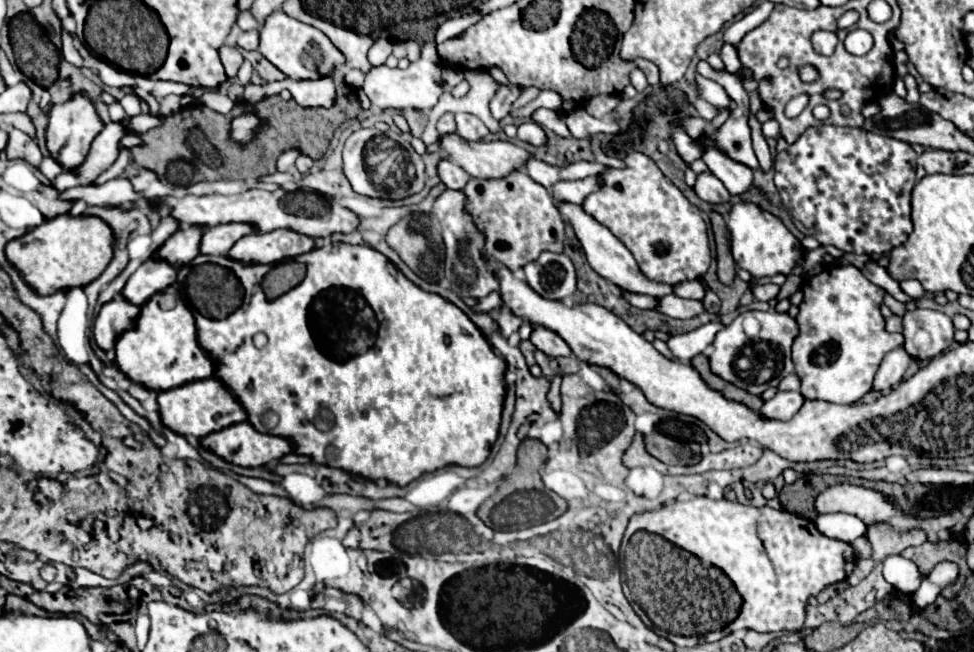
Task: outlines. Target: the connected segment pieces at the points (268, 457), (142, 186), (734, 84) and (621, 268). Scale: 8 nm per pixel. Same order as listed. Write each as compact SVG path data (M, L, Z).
M249 422L233 424L231 428L223 428L223 432L213 432L211 436L205 436L201 444L237 466L267 466L269 462L295 452L295 446L289 440L261 434Z
M141 170L137 176L131 178L131 184L133 184L133 188L135 188L137 192L141 192L141 190L147 190L149 184L151 184L155 178L157 178L157 176L155 176L153 170Z
M705 60L697 62L697 72L705 78L719 82L727 90L727 94L735 100L735 110L731 112L731 118L727 119L723 128L714 129L710 124L711 138L733 160L739 160L749 168L757 168L759 162L751 146L751 130L749 130L749 94L745 92L743 84L737 80L737 76L725 70L723 72L713 70Z
M557 202L557 208L559 208L561 216L567 218L569 224L573 226L573 232L575 232L575 236L579 238L579 242L581 242L581 246L583 246L583 250L585 250L585 256L587 256L591 268L593 268L599 276L603 276L605 280L613 282L615 286L619 286L619 288L623 288L623 290L637 292L637 294L663 296L663 294L669 294L669 292L673 290L673 288L667 286L667 284L655 284L655 282L647 280L647 278L641 274L641 270L639 270L639 266L637 266L633 254L625 248L625 244L623 244L619 238L615 238L615 236L613 236L603 224L599 224L593 216L589 216L581 206L571 204L571 202Z

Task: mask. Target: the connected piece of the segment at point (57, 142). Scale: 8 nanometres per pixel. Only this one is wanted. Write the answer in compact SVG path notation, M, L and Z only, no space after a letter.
M77 94L71 102L53 104L49 112L49 126L47 126L47 148L55 160L59 160L65 168L77 168L93 142L93 138L103 130L103 122L99 120L93 104L83 96Z

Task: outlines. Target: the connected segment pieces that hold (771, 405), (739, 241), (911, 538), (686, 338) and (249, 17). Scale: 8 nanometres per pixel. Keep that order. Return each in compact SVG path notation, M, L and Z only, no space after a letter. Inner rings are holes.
M777 392L771 400L767 400L761 408L763 416L771 416L775 420L793 418L799 408L805 404L805 396L801 392Z
M755 202L733 204L727 220L731 232L731 250L739 268L745 268L751 276L773 278L777 274L789 276L797 264L801 264L805 250L801 242L785 228L785 224L771 212L759 208Z
M871 524L871 528L867 530L867 538L873 546L873 552L871 552L871 560L873 562L881 562L885 556L889 554L901 554L905 548L909 546L915 546L915 544L921 544L927 540L927 534L923 530L907 530L907 532L885 532L885 524Z
M715 320L711 324L705 324L705 326L697 328L695 332L687 332L687 334L681 334L681 336L671 336L667 340L667 346L669 346L673 358L689 362L693 356L709 350L715 334L721 328L723 328L723 324L719 324L719 320Z
M247 10L247 12L239 12L239 18L237 18L237 26L241 30L255 30L259 28L259 22L253 18L253 14Z

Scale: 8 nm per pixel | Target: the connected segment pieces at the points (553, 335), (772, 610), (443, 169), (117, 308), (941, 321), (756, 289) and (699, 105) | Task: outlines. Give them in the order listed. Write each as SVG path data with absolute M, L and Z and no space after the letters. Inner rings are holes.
M535 328L533 334L531 334L531 342L541 350L545 352L547 356L571 356L571 348L567 348L567 342L557 334L557 332L551 332L549 328Z
M693 496L685 502L635 514L627 526L623 544L637 530L667 538L703 562L721 568L733 580L743 596L743 608L739 618L729 626L731 630L801 630L809 596L817 596L823 588L843 582L857 562L857 554L849 542L827 538L803 516L771 506L745 506L727 498L711 500L707 496Z
M441 160L439 166L437 166L437 174L441 178L441 182L447 186L447 188L453 188L453 190L459 190L459 188L465 188L467 180L471 176L467 176L467 172L463 172L463 168L459 168L455 162L451 160Z
M121 294L115 296L111 302L107 302L101 308L99 316L95 318L95 326L93 326L93 338L97 346L103 348L105 352L113 352L115 340L125 332L123 318L137 318L139 312L141 308L125 300Z
M915 308L903 314L903 338L909 356L921 360L933 358L953 342L953 322L937 310Z
M769 282L769 284L763 284L763 286L755 286L755 284L751 284L751 290L753 290L753 294L755 294L755 298L757 300L765 300L765 302L769 302L771 298L775 298L777 294L779 294L779 284L773 284L773 282Z
M697 96L697 98L695 98L693 108L695 108L695 110L699 112L699 116L701 116L701 118L705 118L707 122L709 122L709 120L713 120L713 118L715 118L715 112L717 112L717 108L715 108L715 106L711 106L709 102L705 102L701 96Z

